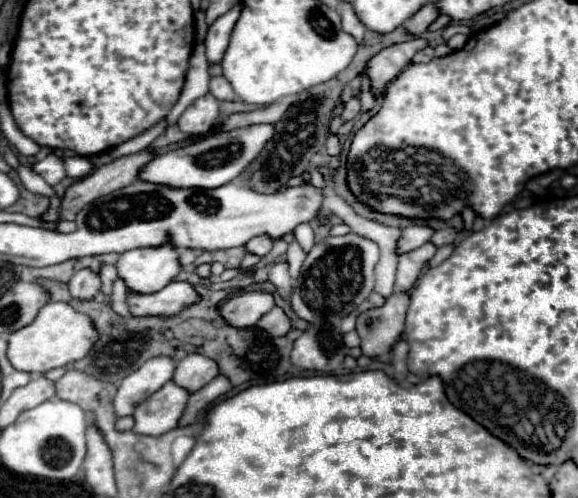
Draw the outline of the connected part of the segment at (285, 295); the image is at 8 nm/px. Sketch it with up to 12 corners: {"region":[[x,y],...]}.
{"region":[[277,263],[269,271],[275,293],[289,301],[293,279],[285,263]]}

